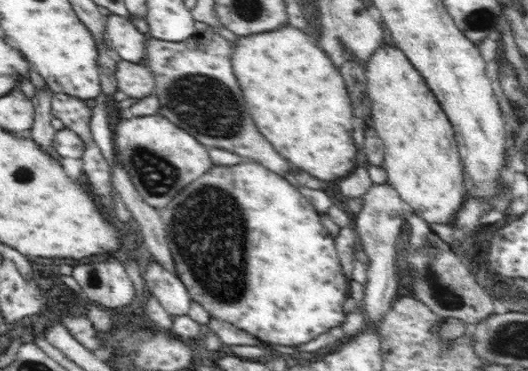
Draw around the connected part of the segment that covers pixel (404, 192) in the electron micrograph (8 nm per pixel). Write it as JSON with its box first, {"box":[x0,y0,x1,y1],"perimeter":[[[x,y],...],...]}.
{"box":[366,43,468,224],"perimeter":[[[383,43],[366,61],[367,94],[371,98],[371,120],[384,144],[382,167],[388,175],[386,184],[397,190],[400,198],[407,203],[428,224],[453,224],[459,207],[463,206],[468,195],[467,178],[455,140],[454,127],[445,111],[438,103],[426,80],[411,64],[403,51],[394,44]]]}

